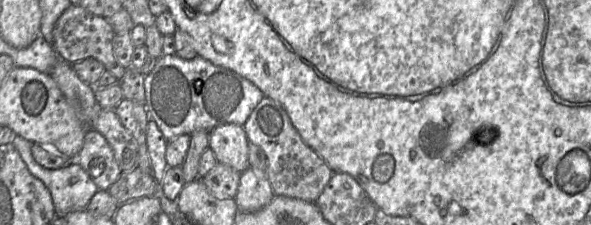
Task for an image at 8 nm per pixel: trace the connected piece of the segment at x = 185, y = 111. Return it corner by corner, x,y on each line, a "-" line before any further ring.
162,55
153,70
144,76
145,106
165,139
195,131
211,132
223,124
244,125
254,108
264,98
263,92
250,80
225,67
197,56
192,60

